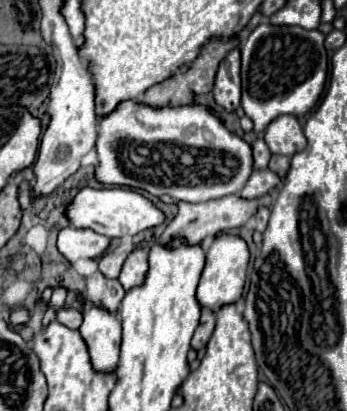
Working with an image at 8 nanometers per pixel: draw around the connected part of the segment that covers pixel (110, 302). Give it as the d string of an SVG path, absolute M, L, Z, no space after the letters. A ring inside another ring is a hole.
M100 270L86 278L86 290L84 292L86 292L86 298L90 304L104 306L110 312L116 312L122 298L124 298L124 288L120 286L120 282L106 278Z

